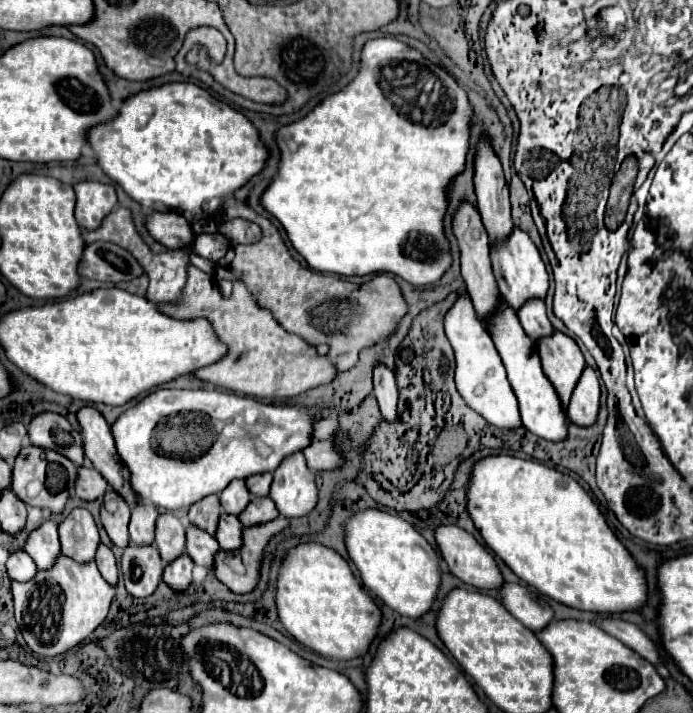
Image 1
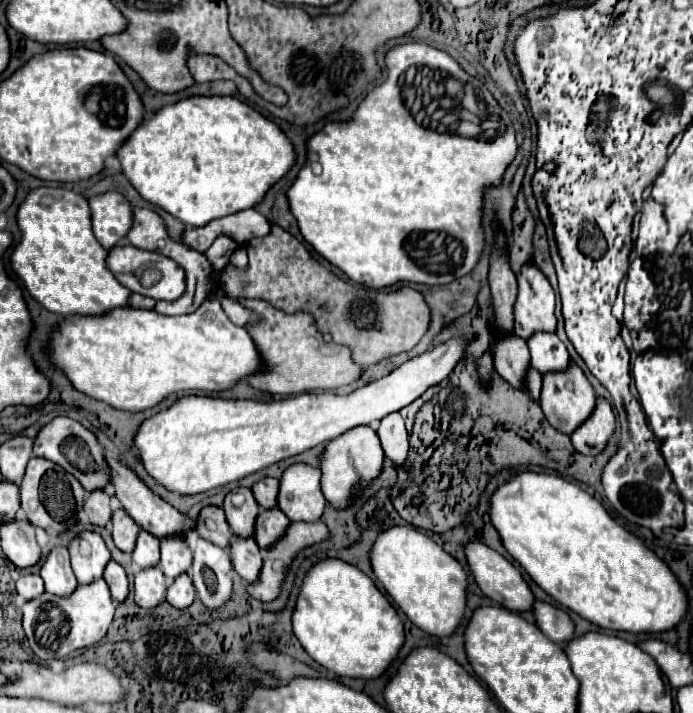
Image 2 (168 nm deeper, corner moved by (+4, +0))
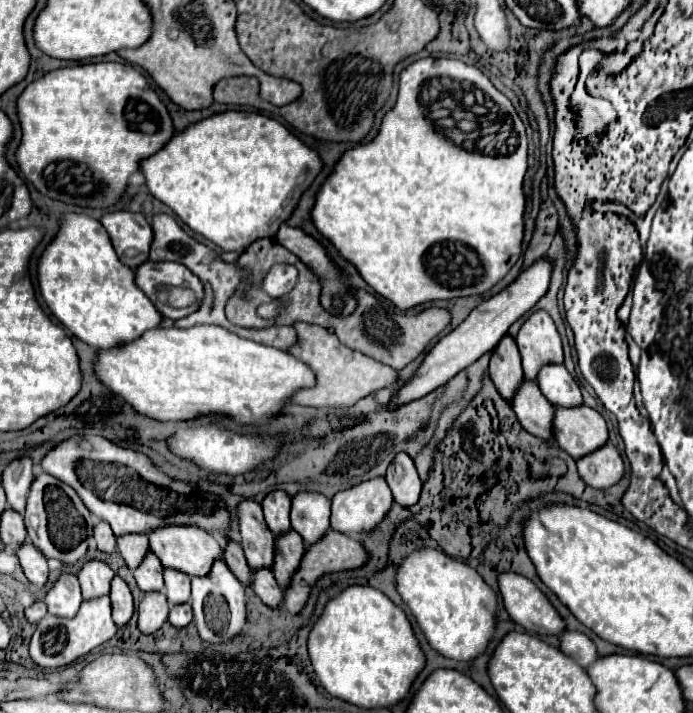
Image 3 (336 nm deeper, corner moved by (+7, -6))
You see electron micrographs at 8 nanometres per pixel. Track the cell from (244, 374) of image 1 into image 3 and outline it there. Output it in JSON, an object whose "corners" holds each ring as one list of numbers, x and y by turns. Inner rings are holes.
{"corners":[[296,323,294,325,298,331,298,347,292,347,290,353,298,359,302,359,306,365,312,367,312,371,318,377,318,383,314,389,304,389,294,395,294,403,298,405,310,405,318,409,346,409,356,405,360,399,374,395,376,391,394,385,398,381,398,371,382,365,370,357,366,357,360,351,354,351,338,341,334,333,320,325,310,325,310,323]]}

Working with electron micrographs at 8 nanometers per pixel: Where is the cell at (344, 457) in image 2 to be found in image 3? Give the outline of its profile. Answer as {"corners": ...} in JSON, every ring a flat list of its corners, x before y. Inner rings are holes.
{"corners":[[370,479,334,495,330,525,342,533,370,533,386,519,392,501,392,491,384,479]]}

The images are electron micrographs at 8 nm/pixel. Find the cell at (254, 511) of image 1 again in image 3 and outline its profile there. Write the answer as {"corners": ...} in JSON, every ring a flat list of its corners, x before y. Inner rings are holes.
{"corners":[[288,531,278,537,272,573,280,587,290,583,290,575,294,575,294,567,298,567,298,559,302,559,302,551,306,551,306,543,296,531]]}

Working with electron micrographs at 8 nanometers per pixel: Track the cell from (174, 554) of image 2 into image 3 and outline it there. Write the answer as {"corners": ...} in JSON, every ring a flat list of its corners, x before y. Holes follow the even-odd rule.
{"corners":[[164,569,164,583,166,583,166,597,170,605,182,605,190,601,190,577,174,571,174,569]]}

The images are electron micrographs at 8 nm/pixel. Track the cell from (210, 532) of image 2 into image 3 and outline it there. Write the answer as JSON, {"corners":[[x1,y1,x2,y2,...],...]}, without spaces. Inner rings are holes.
{"corners":[[230,541,230,543,226,545,224,561,226,561,226,565,230,567,230,571,238,577,238,581,242,581,244,585,250,587,250,571,252,571,252,569,248,567,246,557,244,557,244,551,242,551,242,547,240,547,238,543]]}

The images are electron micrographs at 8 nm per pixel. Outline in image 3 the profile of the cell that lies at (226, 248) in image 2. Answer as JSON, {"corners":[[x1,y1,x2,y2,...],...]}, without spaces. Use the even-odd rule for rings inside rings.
{"corners":[[226,111,198,121,182,135,176,135,162,151,142,161,142,173,150,193,174,209,192,231,214,241,224,251,244,251,256,239,276,237,280,219,284,223,284,217,288,219,294,209,294,189,298,201,304,187,310,187,308,177,304,175,312,173,314,181,322,167,324,161,320,155,292,135,282,123,250,111]]}

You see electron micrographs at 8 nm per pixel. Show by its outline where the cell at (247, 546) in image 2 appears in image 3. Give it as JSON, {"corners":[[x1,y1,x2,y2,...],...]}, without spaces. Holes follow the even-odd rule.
{"corners":[[260,569,254,573,252,589,258,593,258,597,264,601,264,605,276,609,282,605,282,587,276,583,274,575,270,575,270,569]]}

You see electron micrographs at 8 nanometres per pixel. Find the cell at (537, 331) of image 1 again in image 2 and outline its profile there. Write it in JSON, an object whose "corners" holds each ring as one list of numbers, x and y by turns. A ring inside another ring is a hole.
{"corners":[[535,333,527,341,531,351,531,365,539,373,565,369,569,363,569,353,555,333]]}

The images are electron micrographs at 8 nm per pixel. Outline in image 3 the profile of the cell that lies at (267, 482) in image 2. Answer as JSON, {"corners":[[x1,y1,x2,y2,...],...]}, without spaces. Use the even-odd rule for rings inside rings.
{"corners":[[274,491,266,495,262,501,266,525,274,535,282,535,282,531,290,531,290,497,284,491]]}

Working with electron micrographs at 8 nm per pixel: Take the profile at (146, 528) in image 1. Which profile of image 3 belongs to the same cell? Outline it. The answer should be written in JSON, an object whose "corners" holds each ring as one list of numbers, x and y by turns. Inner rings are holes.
{"corners":[[148,553,146,559,142,561,142,565,138,569,134,569,134,577,138,581,138,587,144,593,152,593,152,591,164,591,164,581,162,581,162,563,158,561,158,557,154,553]]}

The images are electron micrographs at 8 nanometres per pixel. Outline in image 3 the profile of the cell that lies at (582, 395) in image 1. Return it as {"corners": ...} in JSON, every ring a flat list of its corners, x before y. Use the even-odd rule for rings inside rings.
{"corners":[[606,443,598,451,578,459,578,473,588,487,604,491,624,477,624,463,616,447]]}

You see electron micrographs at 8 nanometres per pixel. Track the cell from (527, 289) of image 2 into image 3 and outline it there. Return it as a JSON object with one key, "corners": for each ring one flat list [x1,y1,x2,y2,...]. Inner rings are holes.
{"corners":[[536,311,522,325,516,345,522,355,524,379,538,381,538,371,550,363,564,363,562,339,552,317,546,311]]}

